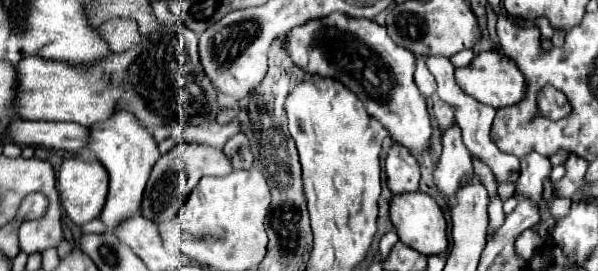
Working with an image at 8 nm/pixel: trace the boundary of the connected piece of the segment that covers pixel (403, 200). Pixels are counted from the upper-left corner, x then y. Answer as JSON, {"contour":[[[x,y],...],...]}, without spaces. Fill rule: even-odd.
{"contour":[[[412,191],[412,193],[402,193],[402,195],[392,195],[392,199],[390,199],[390,221],[396,227],[400,241],[412,249],[424,253],[424,255],[442,253],[448,247],[446,219],[444,219],[438,203],[426,193]]]}

